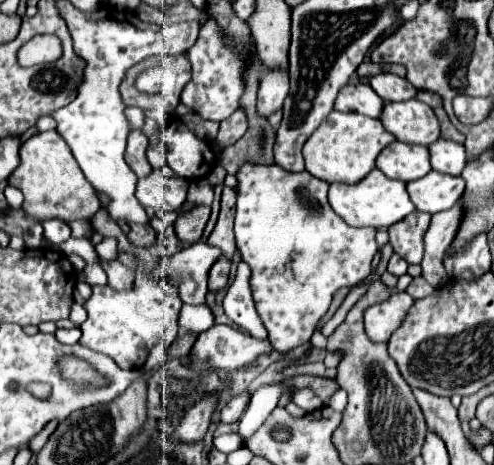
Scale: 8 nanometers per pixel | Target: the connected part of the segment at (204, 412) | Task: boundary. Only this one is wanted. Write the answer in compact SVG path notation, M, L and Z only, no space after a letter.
M213 394L203 396L191 410L185 412L185 416L181 418L173 436L177 440L183 440L183 442L203 440L203 436L207 432L207 426L211 422L211 414L215 410L215 404L217 404L217 398Z

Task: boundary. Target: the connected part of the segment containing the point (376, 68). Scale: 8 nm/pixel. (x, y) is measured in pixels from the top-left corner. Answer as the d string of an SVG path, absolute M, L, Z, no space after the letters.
M363 62L359 68L357 68L357 76L359 78L371 78L373 74L379 74L383 72L383 66L375 64L375 62Z

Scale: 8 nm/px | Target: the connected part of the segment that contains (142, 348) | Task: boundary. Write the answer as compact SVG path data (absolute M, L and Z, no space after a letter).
M119 254L119 260L135 270L135 288L117 292L109 286L93 286L93 294L85 302L87 320L81 324L83 334L79 344L113 358L113 362L125 370L141 370L150 350L166 353L168 346L175 341L179 332L177 316L183 302L175 286L169 286L167 282L153 282L151 274L141 274L137 268L139 260L131 254Z

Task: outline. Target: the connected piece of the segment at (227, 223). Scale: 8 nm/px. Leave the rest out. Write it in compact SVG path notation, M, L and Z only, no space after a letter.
M223 188L223 198L221 198L221 212L219 220L207 238L211 246L217 246L223 256L229 260L235 254L235 236L233 236L233 220L235 220L235 192L231 188Z

